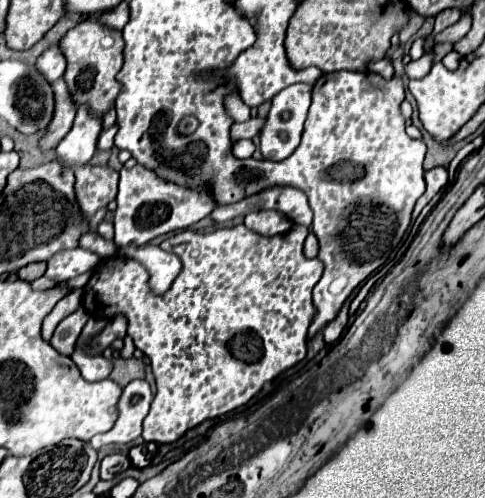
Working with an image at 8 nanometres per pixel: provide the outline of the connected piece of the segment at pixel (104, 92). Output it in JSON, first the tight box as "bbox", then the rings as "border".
{"bbox":[60,21,122,115],"border":[[[82,21],[74,29],[70,29],[60,41],[64,57],[68,61],[64,79],[72,93],[76,105],[88,103],[96,115],[104,115],[112,105],[120,91],[120,83],[116,83],[116,73],[122,67],[122,39],[120,31],[102,25],[100,21]]]}

